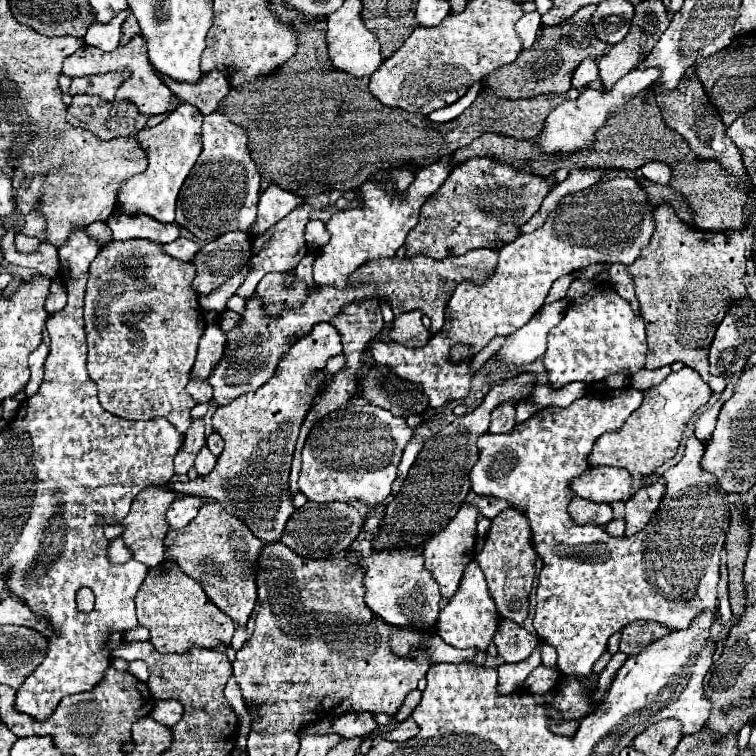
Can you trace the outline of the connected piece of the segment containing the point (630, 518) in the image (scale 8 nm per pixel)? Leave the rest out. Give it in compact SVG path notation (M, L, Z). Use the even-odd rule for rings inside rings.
M654 482L650 486L642 486L628 502L626 502L626 536L636 534L646 526L648 518L654 514L654 510L660 504L664 484Z

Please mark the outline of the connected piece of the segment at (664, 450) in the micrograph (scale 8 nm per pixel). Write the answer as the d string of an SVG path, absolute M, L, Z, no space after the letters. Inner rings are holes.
M684 366L678 372L670 372L658 386L644 390L642 406L630 414L622 430L606 432L596 440L592 452L588 454L588 464L592 468L596 466L626 468L634 478L652 474L658 466L662 466L668 458L676 454L686 422L702 404L708 402L710 394L712 394L710 386L700 378L696 370Z

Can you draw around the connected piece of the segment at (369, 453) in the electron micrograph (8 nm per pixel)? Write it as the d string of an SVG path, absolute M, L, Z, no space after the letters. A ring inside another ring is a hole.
M344 404L326 414L308 434L302 450L298 488L312 502L362 500L368 506L382 504L386 494L392 492L392 482L396 480L396 470L408 438L410 426L406 420L394 418L384 408L372 404Z

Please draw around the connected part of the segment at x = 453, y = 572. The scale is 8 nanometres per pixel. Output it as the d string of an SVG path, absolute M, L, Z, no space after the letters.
M464 504L462 510L458 510L456 518L450 520L450 524L440 530L432 540L426 542L424 546L424 568L432 574L432 578L440 586L440 594L444 602L448 602L454 592L460 586L460 580L464 576L466 566L474 560L474 546L476 546L476 516L478 510L472 504Z

